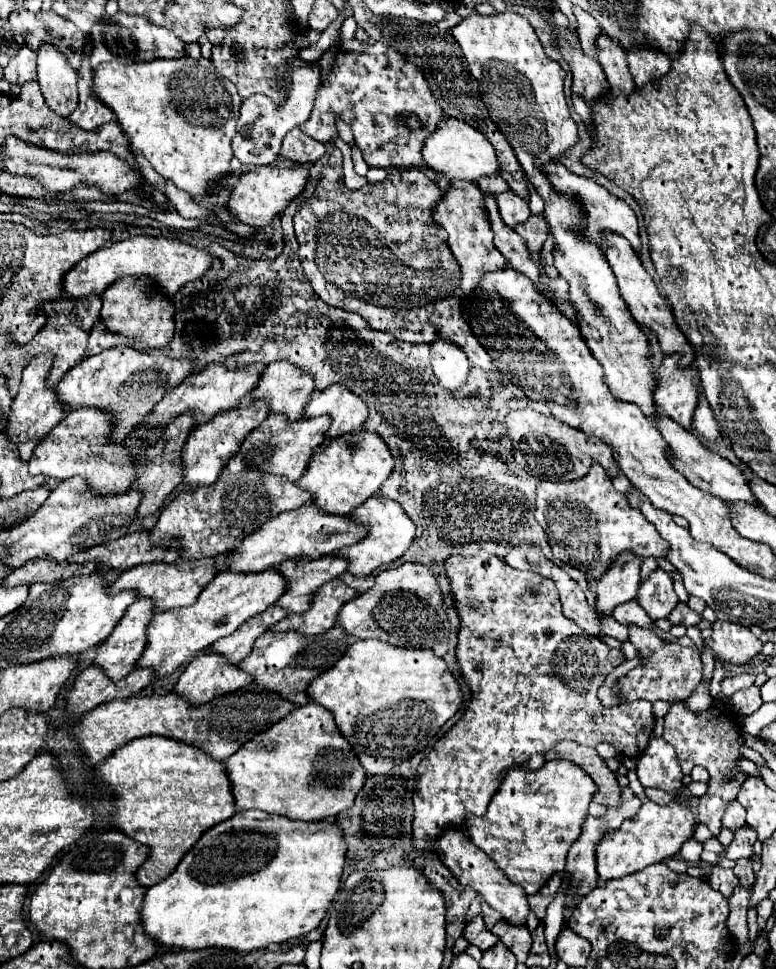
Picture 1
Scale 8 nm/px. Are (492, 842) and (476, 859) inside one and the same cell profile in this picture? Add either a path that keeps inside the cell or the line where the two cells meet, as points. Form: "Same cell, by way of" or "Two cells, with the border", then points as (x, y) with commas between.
Two cells, with the border (465, 830), (470, 841), (483, 850), (513, 884), (522, 886), (528, 895)

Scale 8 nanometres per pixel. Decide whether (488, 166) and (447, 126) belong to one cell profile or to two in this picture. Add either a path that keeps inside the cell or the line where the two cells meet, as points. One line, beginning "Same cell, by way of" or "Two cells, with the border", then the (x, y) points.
Same cell, by way of (473, 165)

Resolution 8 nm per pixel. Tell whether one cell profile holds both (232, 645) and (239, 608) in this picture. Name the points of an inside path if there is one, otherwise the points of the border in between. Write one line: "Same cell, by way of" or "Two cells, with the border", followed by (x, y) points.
Two cells, with the border (209, 651), (215, 642), (236, 632), (241, 624), (249, 621), (249, 618), (268, 610), (269, 606), (276, 604)

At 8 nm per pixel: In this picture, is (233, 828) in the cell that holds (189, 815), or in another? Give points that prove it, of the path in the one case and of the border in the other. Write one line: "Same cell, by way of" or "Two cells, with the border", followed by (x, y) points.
Two cells, with the border (184, 855), (190, 852), (190, 849), (193, 849), (193, 846), (203, 837), (205, 832), (208, 832), (213, 826), (229, 820), (238, 811)

